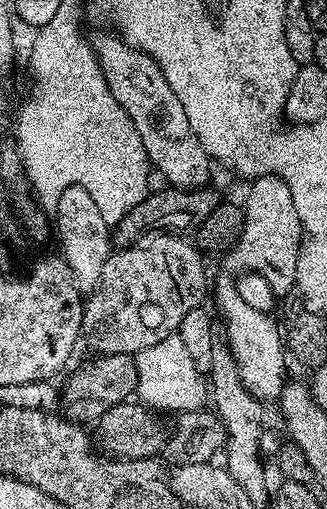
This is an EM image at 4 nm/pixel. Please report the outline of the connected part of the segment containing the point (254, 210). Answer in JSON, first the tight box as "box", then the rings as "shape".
{"box":[225,173,302,286],"shape":[[[271,173],[253,178],[249,185],[250,194],[244,200],[244,231],[234,248],[225,254],[226,265],[230,269],[242,269],[238,271],[260,275],[275,286],[293,286],[298,275],[302,224],[292,203],[292,191],[284,179]]]}

